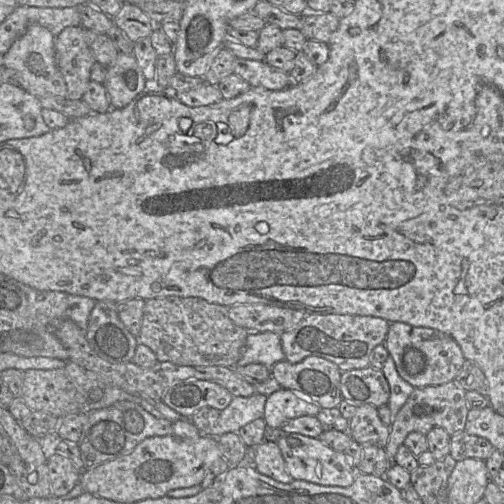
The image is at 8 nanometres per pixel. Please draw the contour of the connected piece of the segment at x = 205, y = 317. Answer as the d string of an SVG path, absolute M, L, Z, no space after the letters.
M169 296L145 300L138 343L149 347L158 362L234 368L244 354L248 334L230 319L228 306L198 297Z

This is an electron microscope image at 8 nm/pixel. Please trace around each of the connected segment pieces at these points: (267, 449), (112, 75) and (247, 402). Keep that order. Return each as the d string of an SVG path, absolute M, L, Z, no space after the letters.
M263 442L255 447L252 465L256 470L281 483L291 483L294 479L288 473L281 451L275 442Z
M119 53L108 66L103 84L113 109L127 106L147 88L147 81L135 57L123 53Z
M261 394L249 397L234 396L230 404L221 411L215 426L208 431L202 431L202 433L212 437L219 437L228 432L237 433L249 422L263 418L267 397Z

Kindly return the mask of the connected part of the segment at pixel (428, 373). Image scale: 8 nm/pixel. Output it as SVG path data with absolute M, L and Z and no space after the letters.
M390 322L383 345L393 359L402 379L414 388L442 385L454 381L466 358L459 344L440 330L414 326L406 322Z

